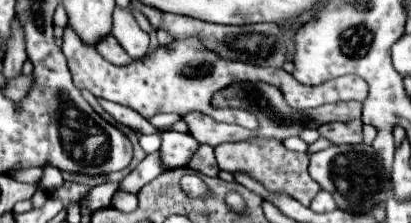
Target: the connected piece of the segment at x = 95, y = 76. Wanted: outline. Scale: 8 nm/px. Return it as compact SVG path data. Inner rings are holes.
M65 27L63 35L63 53L67 57L67 65L71 73L74 85L80 90L91 91L95 97L131 107L139 111L143 117L151 117L155 113L187 113L187 111L201 111L205 115L211 115L215 121L223 123L235 123L247 129L257 129L257 117L253 113L245 113L245 109L231 109L231 107L213 107L211 99L219 89L225 89L225 85L231 85L235 81L263 81L269 85L275 85L281 89L287 105L293 105L293 109L313 109L325 103L337 103L337 101L365 101L367 97L367 83L361 77L345 75L331 79L323 85L309 87L299 83L293 75L289 75L283 69L271 69L271 67L255 67L241 61L227 61L219 55L207 51L199 39L185 39L185 41L173 41L169 47L159 47L153 55L143 57L139 61L133 61L127 67L117 67L105 61L94 47L85 47L79 43L81 39L75 37L75 31L71 27Z

